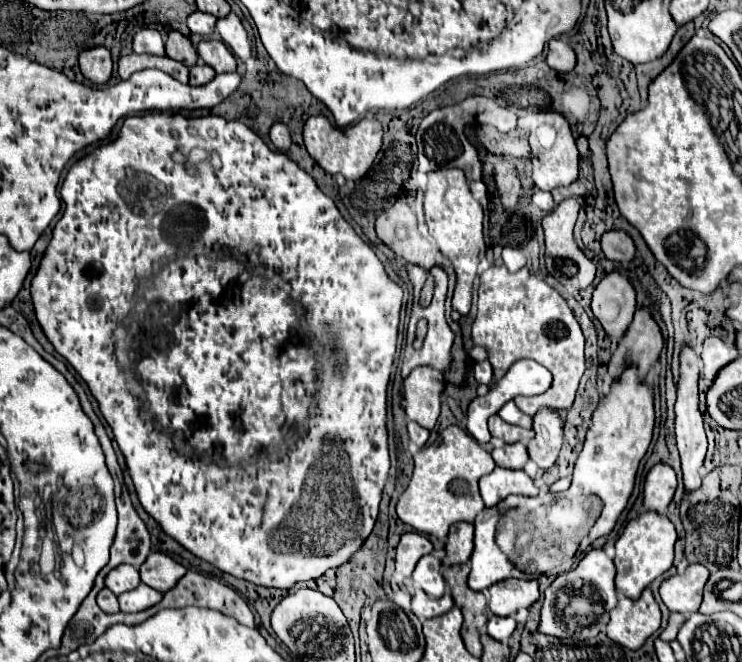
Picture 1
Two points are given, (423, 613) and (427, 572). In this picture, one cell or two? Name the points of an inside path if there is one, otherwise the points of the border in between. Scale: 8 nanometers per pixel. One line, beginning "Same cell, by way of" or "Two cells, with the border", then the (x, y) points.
Two cells, with the border (416, 588), (422, 589), (425, 593), (427, 593), (427, 595), (429, 595), (429, 597), (434, 597), (435, 599), (443, 597), (447, 589)

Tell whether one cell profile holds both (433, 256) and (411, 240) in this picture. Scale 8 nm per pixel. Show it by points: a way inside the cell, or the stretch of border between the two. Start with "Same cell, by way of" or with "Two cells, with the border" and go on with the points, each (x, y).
Same cell, by way of (421, 253)

